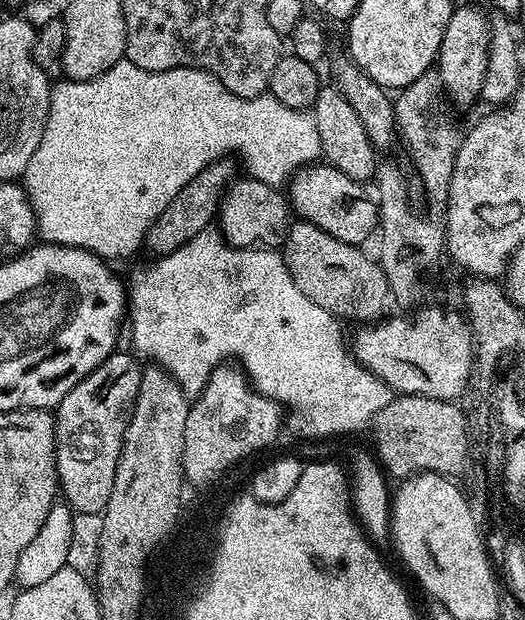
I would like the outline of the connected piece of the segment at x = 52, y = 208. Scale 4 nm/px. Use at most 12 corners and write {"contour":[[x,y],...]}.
{"contour":[[124,57],[52,86],[21,186],[46,242],[142,248],[218,159],[282,188],[310,110]]}

